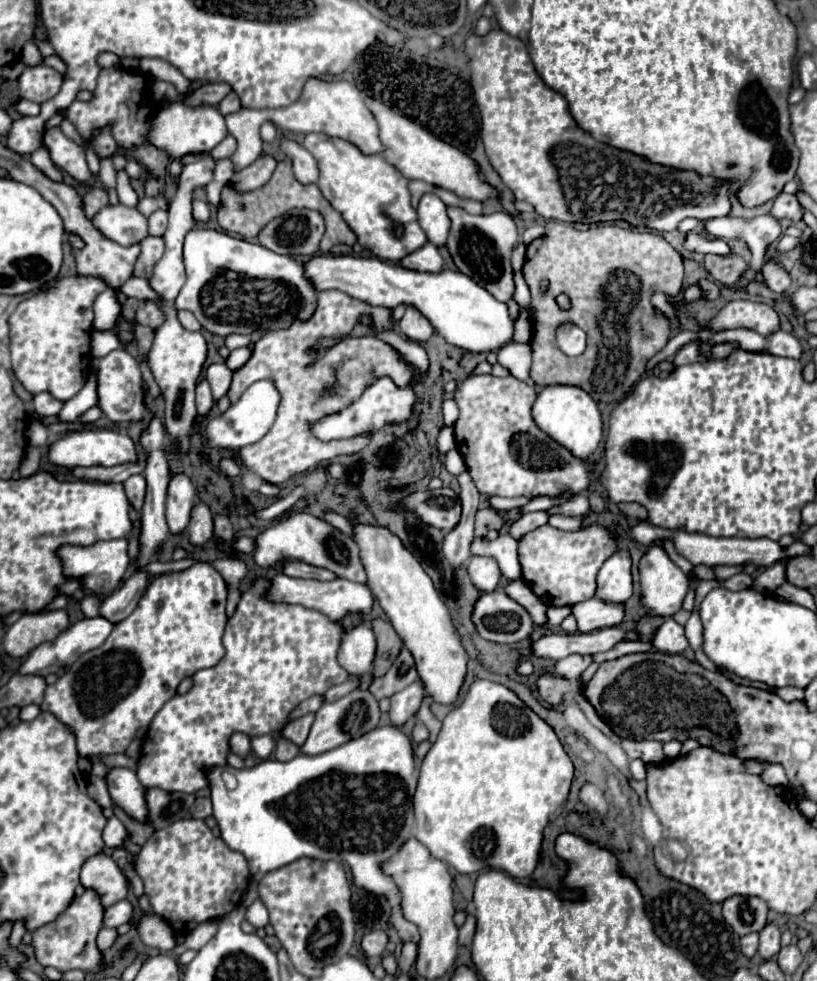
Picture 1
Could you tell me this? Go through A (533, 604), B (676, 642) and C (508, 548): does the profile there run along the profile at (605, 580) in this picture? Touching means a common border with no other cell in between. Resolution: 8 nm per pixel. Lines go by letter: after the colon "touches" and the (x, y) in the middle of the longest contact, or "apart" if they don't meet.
A: apart
B: apart
C: apart

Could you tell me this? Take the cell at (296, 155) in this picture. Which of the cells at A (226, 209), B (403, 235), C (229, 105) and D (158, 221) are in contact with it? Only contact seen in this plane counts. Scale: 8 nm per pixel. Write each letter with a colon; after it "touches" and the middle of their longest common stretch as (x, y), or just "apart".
A: touches (294, 174)
B: touches (314, 159)
C: apart
D: apart

